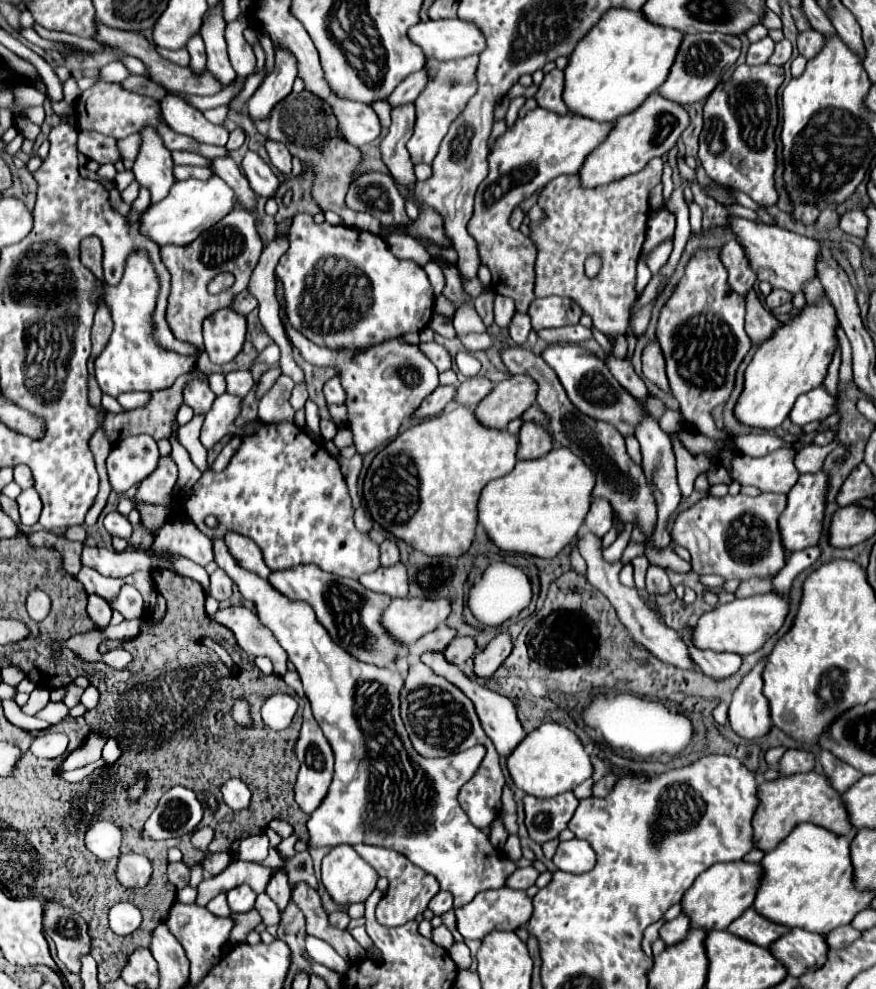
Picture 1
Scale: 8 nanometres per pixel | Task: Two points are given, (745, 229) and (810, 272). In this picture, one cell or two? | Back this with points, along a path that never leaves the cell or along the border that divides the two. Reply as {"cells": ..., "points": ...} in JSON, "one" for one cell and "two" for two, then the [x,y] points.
{"cells":"one","points":[[777,251]]}

